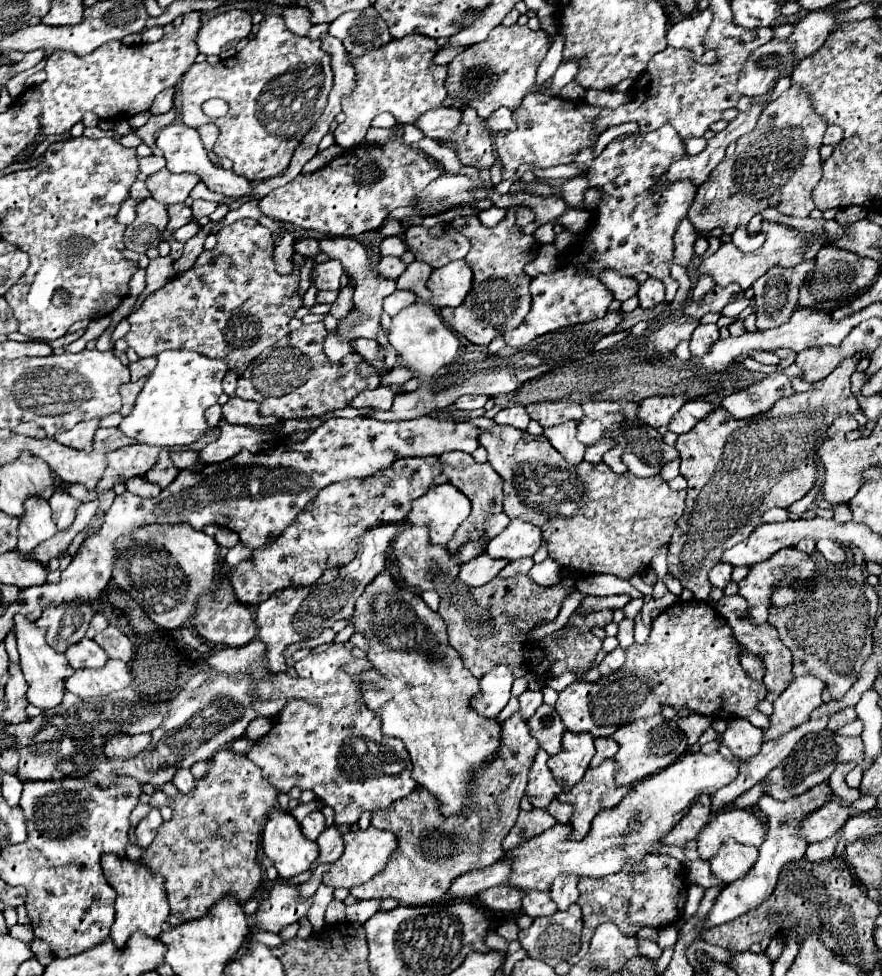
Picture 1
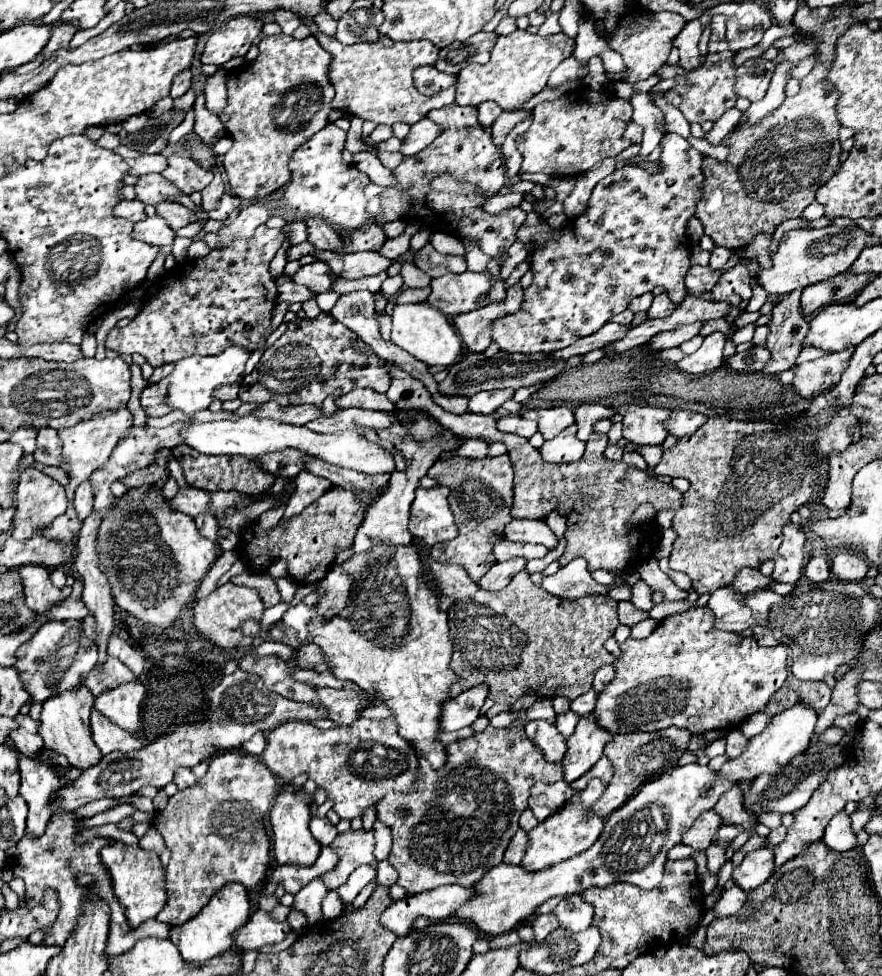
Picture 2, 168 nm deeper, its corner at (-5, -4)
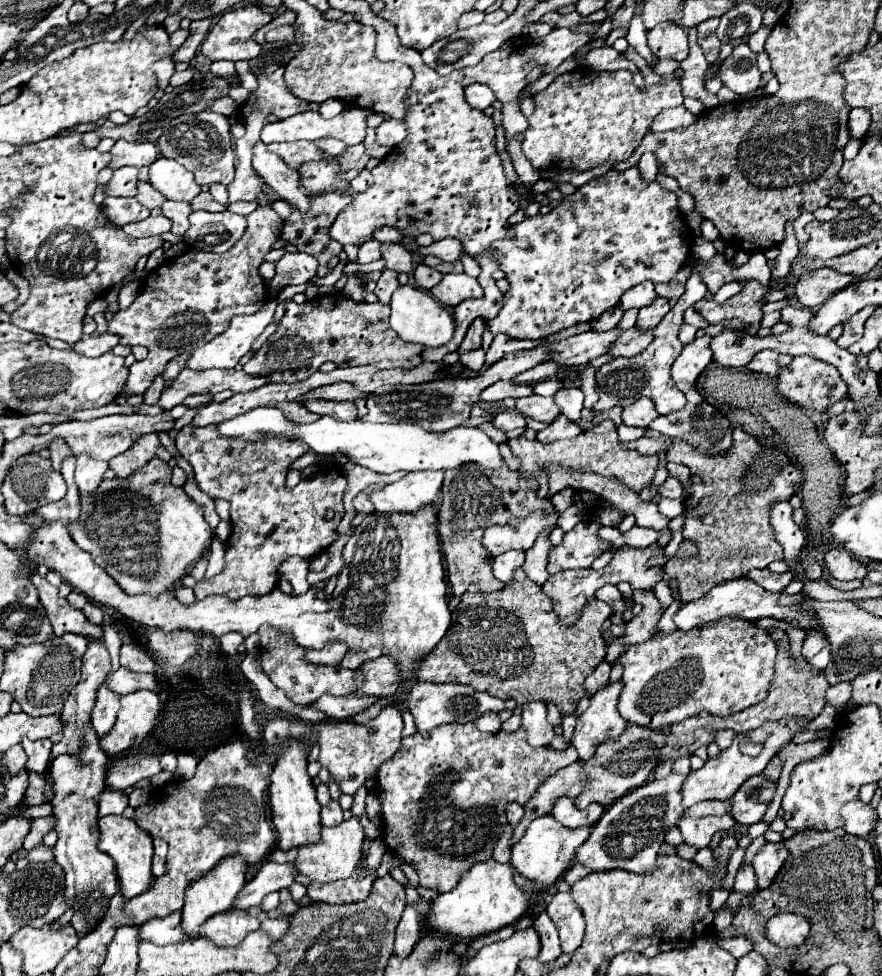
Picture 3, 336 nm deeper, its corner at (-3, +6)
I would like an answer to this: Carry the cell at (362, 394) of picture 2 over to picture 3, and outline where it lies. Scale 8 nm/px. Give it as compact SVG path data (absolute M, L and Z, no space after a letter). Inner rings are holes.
M332 383L332 385L324 385L320 389L314 389L308 395L298 397L298 401L308 399L308 397L326 397L330 401L356 401L356 399L368 399L370 393L362 393L350 383Z

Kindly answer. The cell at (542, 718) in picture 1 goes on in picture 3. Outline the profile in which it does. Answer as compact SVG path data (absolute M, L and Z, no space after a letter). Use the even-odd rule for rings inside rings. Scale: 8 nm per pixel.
M530 701L522 709L522 725L528 733L530 745L550 745L554 739L554 727L546 719L546 703L544 701Z

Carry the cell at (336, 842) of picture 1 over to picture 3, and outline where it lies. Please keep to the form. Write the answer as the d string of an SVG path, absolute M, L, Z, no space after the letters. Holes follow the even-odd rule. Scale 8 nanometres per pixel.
M270 859L264 861L256 877L240 891L240 897L236 899L236 907L248 909L252 905L260 905L268 893L290 887L294 883L296 873L298 873L296 863L290 861L276 863Z

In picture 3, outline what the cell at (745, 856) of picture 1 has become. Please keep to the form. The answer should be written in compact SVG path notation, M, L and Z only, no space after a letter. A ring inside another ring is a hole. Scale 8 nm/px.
M784 843L762 845L762 849L756 853L756 857L752 861L758 889L764 889L772 883L772 877L776 877L776 873L780 871L780 865L786 861L786 857L788 857L788 851L786 851Z

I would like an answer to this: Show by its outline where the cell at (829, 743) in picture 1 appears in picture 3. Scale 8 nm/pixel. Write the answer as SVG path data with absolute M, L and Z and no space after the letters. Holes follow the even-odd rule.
M764 773L748 777L748 781L744 781L744 785L732 797L730 815L742 825L758 823L772 803L774 793L776 783L772 783Z

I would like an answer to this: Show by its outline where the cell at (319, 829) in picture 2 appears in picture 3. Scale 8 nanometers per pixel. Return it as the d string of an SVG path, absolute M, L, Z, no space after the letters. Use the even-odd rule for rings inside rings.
M330 801L328 805L322 807L322 825L324 827L334 827L342 821L342 809L338 805L338 801Z

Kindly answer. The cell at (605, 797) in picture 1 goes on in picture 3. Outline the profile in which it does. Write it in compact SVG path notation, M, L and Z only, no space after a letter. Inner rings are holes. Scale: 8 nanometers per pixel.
M552 815L536 817L528 825L524 837L516 845L512 845L512 861L510 863L514 865L514 869L520 875L534 879L544 891L560 879L564 865L568 865L568 857L572 857L572 849L576 849L576 845L582 845L588 839L588 835L590 835L590 827L568 829L568 827L560 825Z

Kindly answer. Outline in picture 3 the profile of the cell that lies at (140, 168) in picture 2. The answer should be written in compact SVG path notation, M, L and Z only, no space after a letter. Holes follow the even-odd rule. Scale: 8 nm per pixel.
M118 139L110 149L110 153L112 153L112 165L108 167L112 169L124 167L124 165L148 167L160 157L160 151L154 143L130 143L124 139Z

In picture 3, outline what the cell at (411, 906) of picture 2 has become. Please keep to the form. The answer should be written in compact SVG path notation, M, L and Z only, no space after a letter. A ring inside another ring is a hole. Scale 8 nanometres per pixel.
M406 905L402 919L396 927L396 943L394 943L394 953L400 953L400 957L404 957L404 953L408 953L408 949L412 949L412 945L420 939L420 913L416 909L416 905Z

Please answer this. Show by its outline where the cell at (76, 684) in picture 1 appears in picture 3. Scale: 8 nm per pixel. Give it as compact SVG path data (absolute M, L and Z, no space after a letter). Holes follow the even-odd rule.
M138 689L122 695L116 725L108 737L100 737L100 745L104 745L108 755L116 755L142 743L142 739L152 731L152 725L156 725L158 713L160 699L154 691Z

